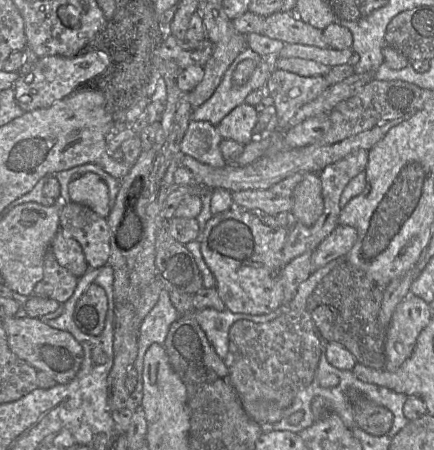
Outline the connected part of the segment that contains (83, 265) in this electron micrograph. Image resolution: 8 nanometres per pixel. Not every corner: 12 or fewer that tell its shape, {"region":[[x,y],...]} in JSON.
{"region":[[59,230],[50,250],[80,278],[89,269],[81,245]]}

